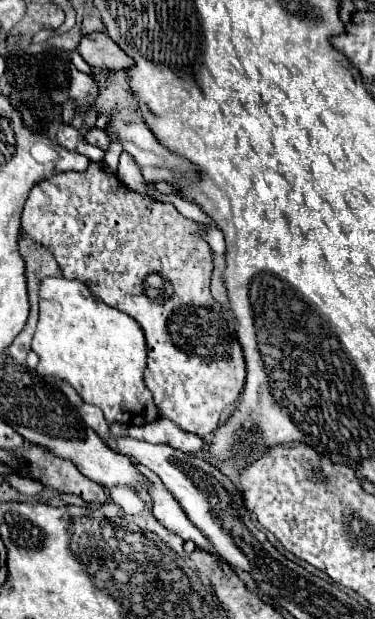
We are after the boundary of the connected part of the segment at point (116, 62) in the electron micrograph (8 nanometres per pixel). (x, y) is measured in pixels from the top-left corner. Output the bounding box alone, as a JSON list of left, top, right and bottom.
[77,32,133,72]

